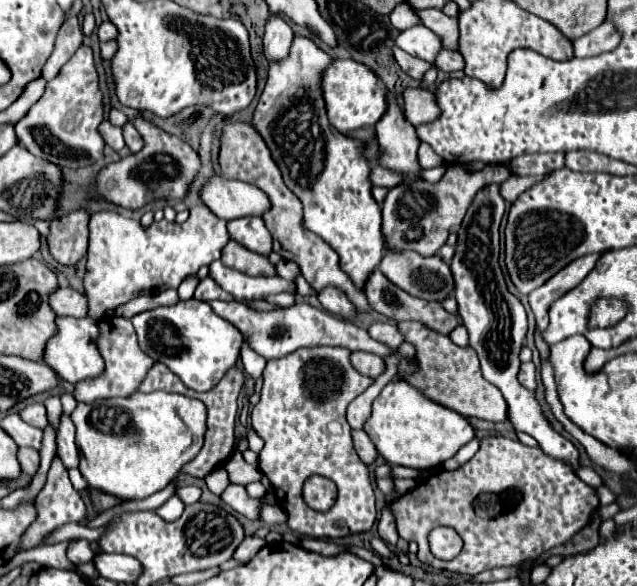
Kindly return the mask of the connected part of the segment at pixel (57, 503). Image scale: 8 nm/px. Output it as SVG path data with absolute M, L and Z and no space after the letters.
M59 456L53 458L51 462L51 468L49 468L49 474L47 474L47 482L45 486L41 488L41 492L37 494L35 498L35 506L37 506L37 520L35 524L31 524L27 528L27 532L23 534L23 550L31 550L35 546L39 546L43 542L43 538L55 530L57 526L63 526L67 522L85 522L85 502L81 500L79 492L71 486L69 482L69 476L67 476L67 468L63 466L63 462L59 460Z

